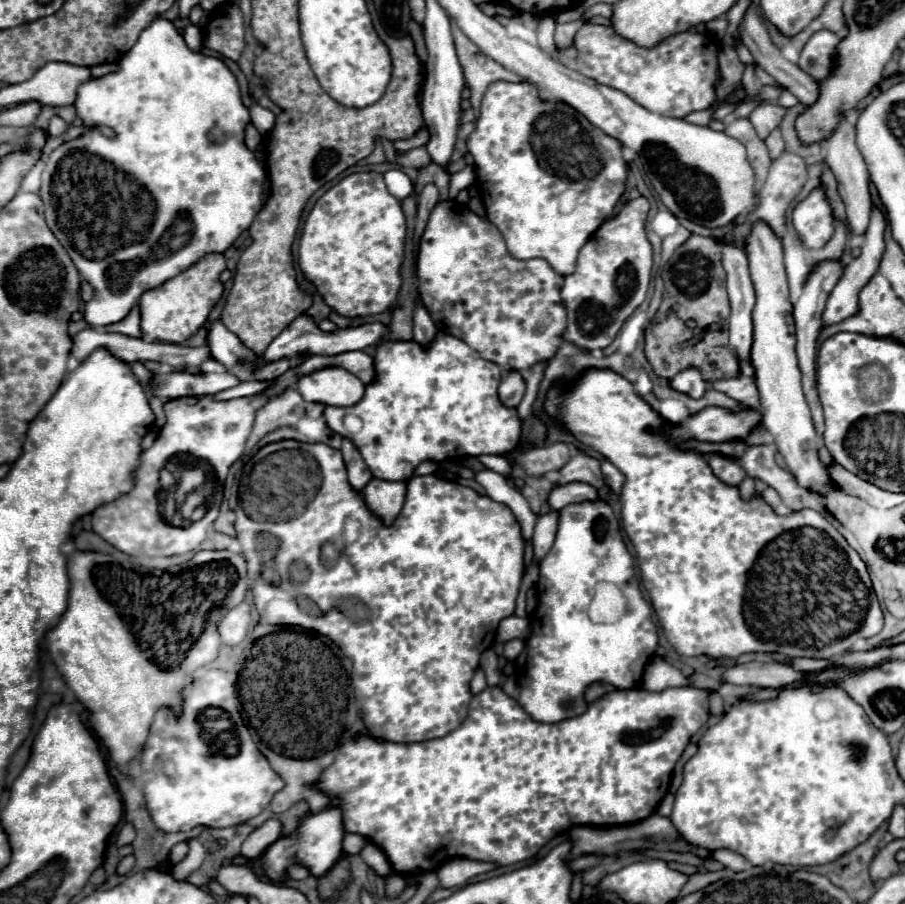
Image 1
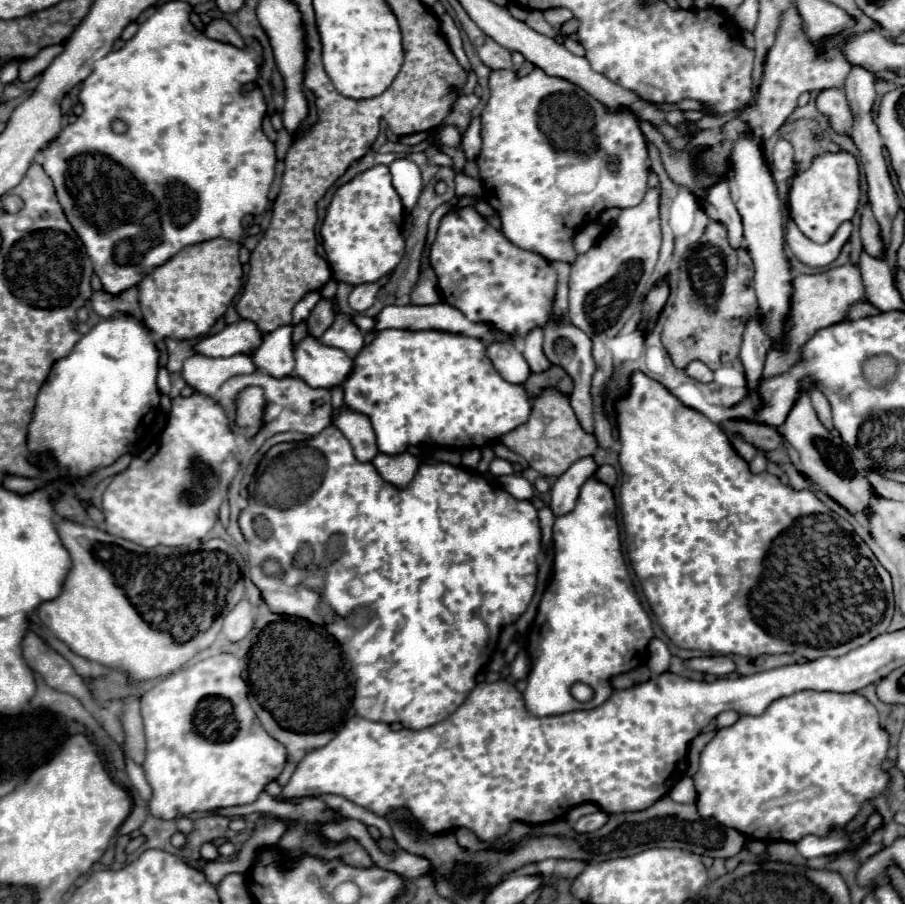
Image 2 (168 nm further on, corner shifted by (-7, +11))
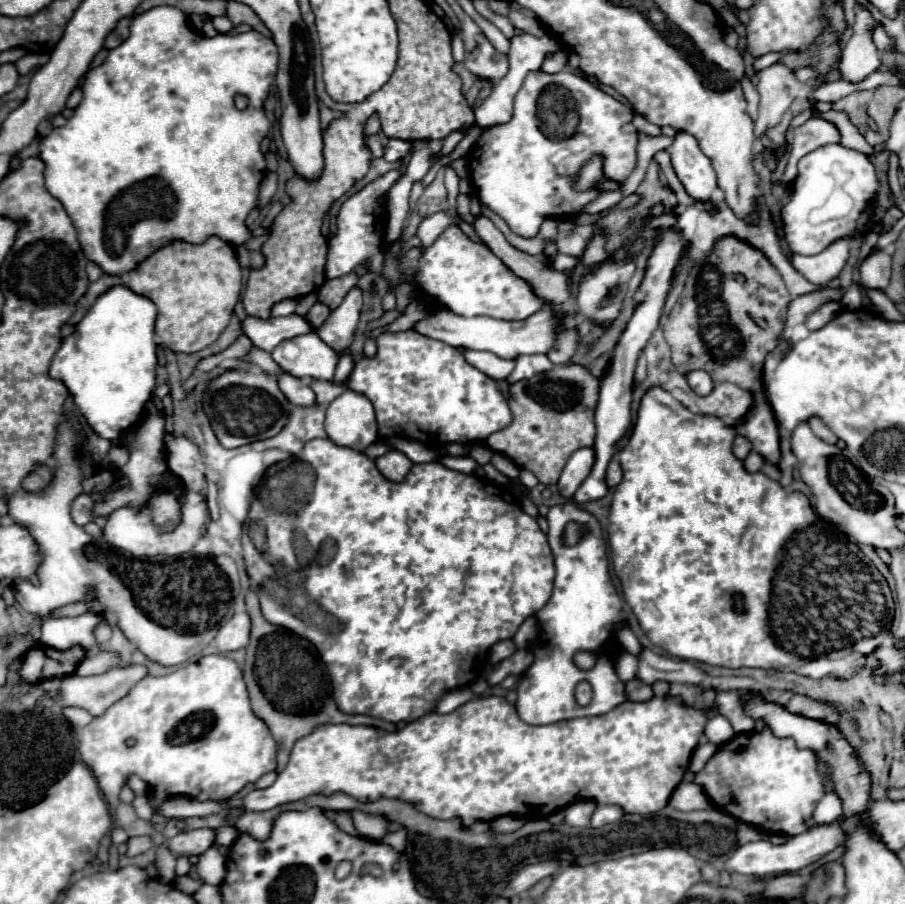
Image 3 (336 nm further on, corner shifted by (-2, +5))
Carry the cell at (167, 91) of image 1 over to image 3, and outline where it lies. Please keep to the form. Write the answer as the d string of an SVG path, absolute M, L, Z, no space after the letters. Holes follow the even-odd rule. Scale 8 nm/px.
M171 6L153 8L145 14L139 14L129 24L129 38L119 44L117 48L109 50L105 62L93 70L87 72L83 78L83 98L79 106L73 110L73 116L67 120L65 126L53 128L43 140L41 140L41 154L39 158L47 164L45 168L45 186L47 190L61 200L63 208L67 210L67 216L71 218L71 224L75 226L79 244L85 252L85 256L99 264L105 274L121 274L131 268L135 268L143 258L147 258L153 250L157 250L163 244L169 244L173 240L183 240L191 244L201 244L209 236L219 236L221 240L243 246L251 238L251 230L247 228L245 220L253 208L257 208L257 196L259 196L259 184L265 176L265 158L259 150L261 140L267 136L269 122L263 112L263 102L269 96L269 88L275 82L277 74L277 46L271 38L265 38L263 34L251 30L235 36L217 34L215 38L207 38L195 30L191 30L189 20L185 12ZM243 94L247 96L249 104L245 110L235 108L235 96Z

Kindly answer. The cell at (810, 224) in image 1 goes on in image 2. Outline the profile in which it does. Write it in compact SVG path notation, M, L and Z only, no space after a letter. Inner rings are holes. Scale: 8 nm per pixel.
M846 152L824 154L814 160L814 164L800 172L790 188L790 218L800 228L800 232L812 242L824 244L832 238L836 228L850 220L856 212L860 198L858 188L858 164L856 158Z

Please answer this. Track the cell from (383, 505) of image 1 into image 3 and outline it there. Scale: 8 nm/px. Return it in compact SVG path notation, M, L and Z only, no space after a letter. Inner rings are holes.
M389 450L387 454L379 456L375 460L377 468L381 470L381 474L387 478L387 480L393 480L393 482L401 482L407 474L407 470L413 466L413 462L399 450Z

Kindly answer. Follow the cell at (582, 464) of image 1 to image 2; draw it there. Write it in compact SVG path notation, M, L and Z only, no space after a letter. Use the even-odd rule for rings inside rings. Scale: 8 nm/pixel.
M552 320L548 322L548 326L544 328L544 354L552 364L562 366L568 376L574 382L574 390L570 394L570 404L572 410L580 422L580 426L584 428L584 432L594 434L594 418L592 418L592 396L590 396L590 382L592 382L592 374L596 370L594 360L592 360L592 342L590 338L576 326L572 326L570 322L562 322L562 324L554 324Z

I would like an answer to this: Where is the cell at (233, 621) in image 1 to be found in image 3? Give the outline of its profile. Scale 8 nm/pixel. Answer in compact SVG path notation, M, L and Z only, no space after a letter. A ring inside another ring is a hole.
M245 612L235 614L227 624L223 624L215 636L215 646L219 652L241 650L249 642L249 616Z

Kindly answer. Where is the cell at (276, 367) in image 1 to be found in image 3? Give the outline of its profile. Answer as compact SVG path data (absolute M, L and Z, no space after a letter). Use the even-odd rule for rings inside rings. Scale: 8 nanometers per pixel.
M317 302L317 304L307 312L307 318L309 318L309 322L311 322L313 326L321 326L321 324L329 318L329 314L331 314L331 308L329 308L327 304L323 304L323 302Z

